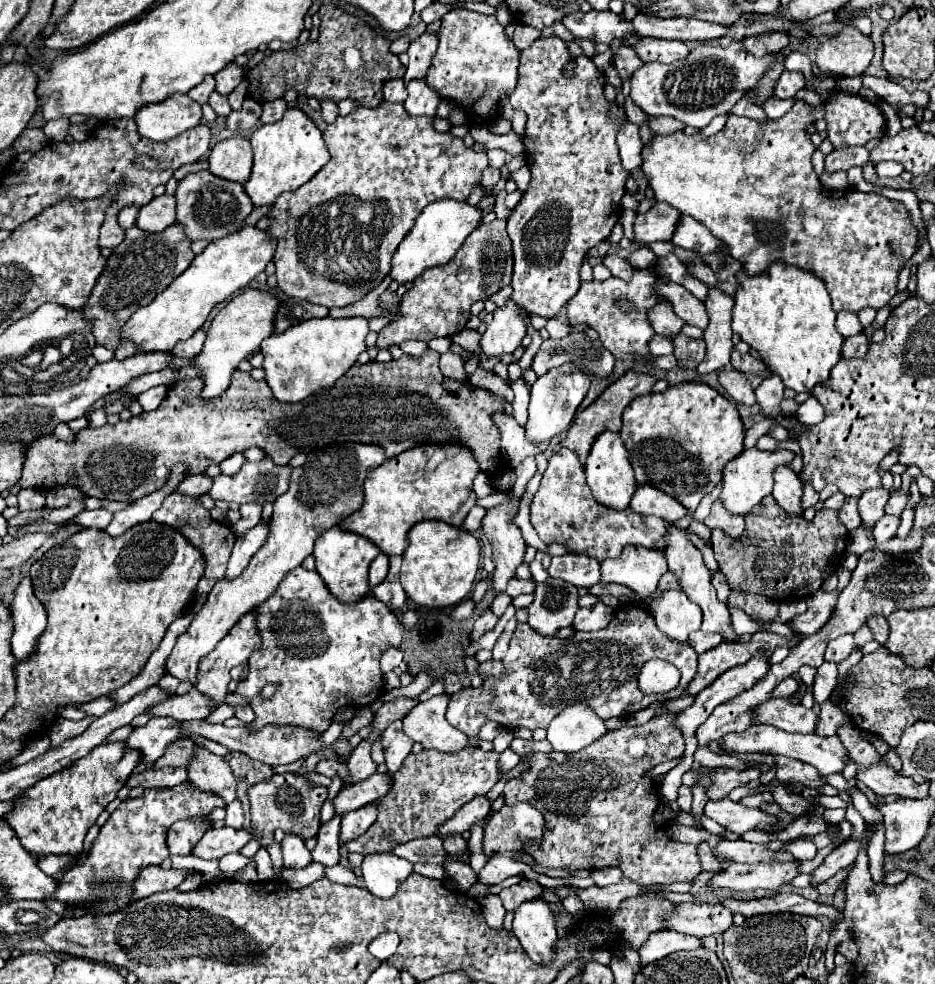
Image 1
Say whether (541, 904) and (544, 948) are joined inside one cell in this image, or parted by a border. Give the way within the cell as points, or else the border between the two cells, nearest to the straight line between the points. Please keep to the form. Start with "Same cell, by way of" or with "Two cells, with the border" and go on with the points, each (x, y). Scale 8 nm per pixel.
Same cell, by way of (541, 946)

